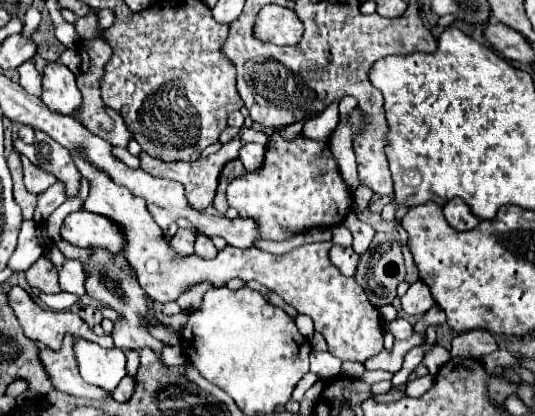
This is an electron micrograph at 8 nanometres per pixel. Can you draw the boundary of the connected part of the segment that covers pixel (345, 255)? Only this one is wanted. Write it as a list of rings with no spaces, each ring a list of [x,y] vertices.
[[[332,246],[332,248],[330,248],[330,262],[332,262],[344,276],[354,276],[356,266],[358,266],[358,254],[356,254],[352,248]]]

